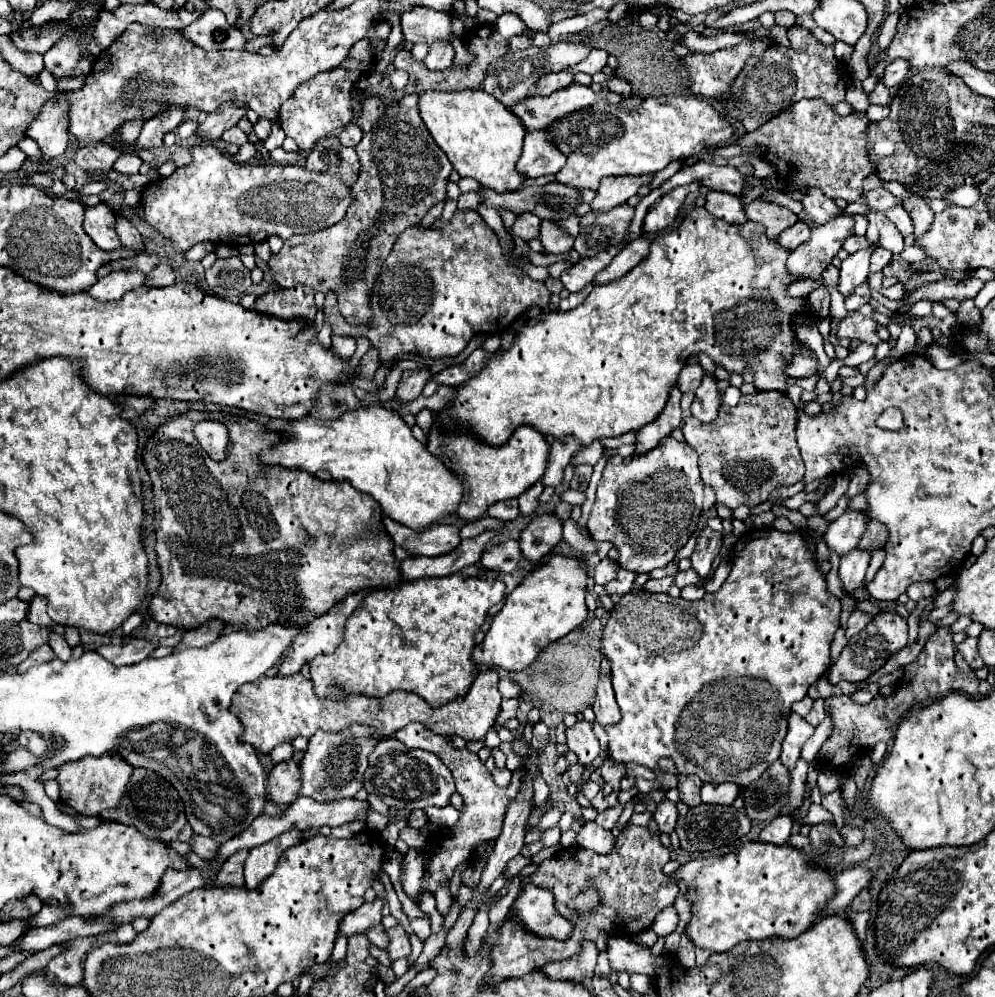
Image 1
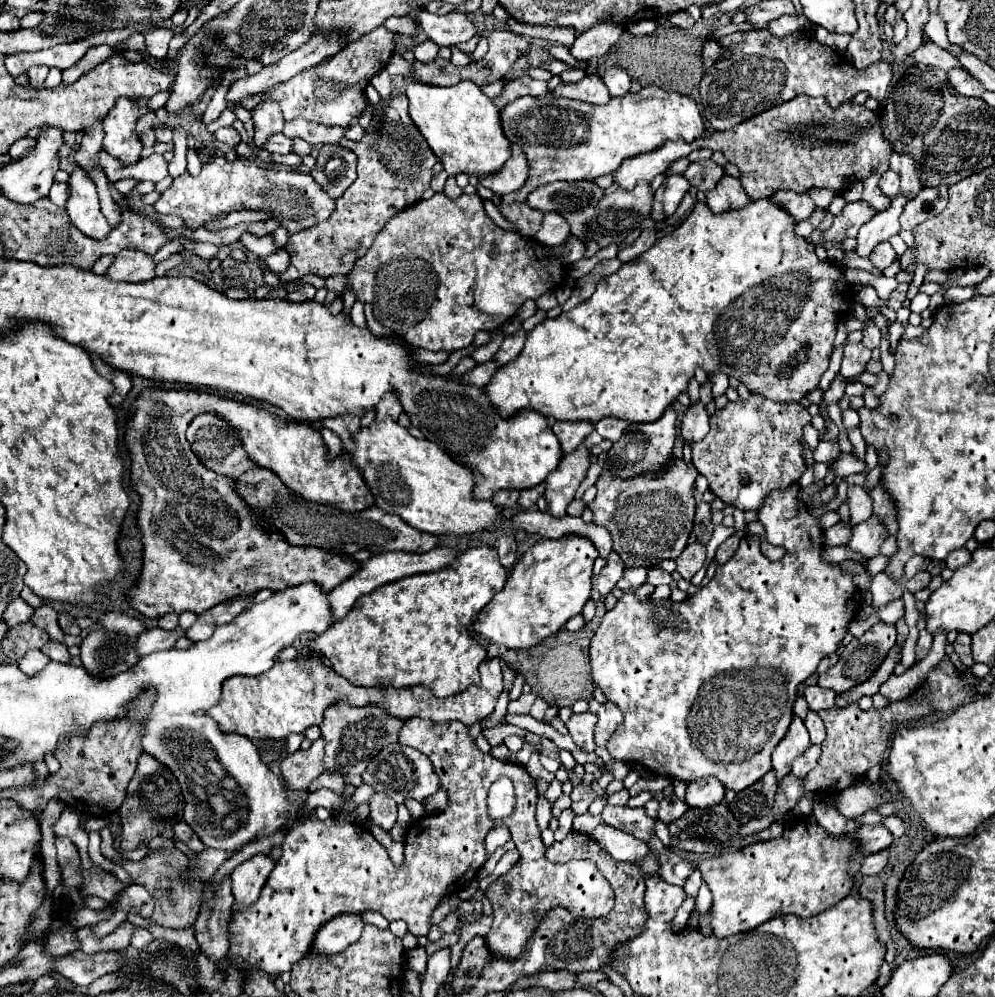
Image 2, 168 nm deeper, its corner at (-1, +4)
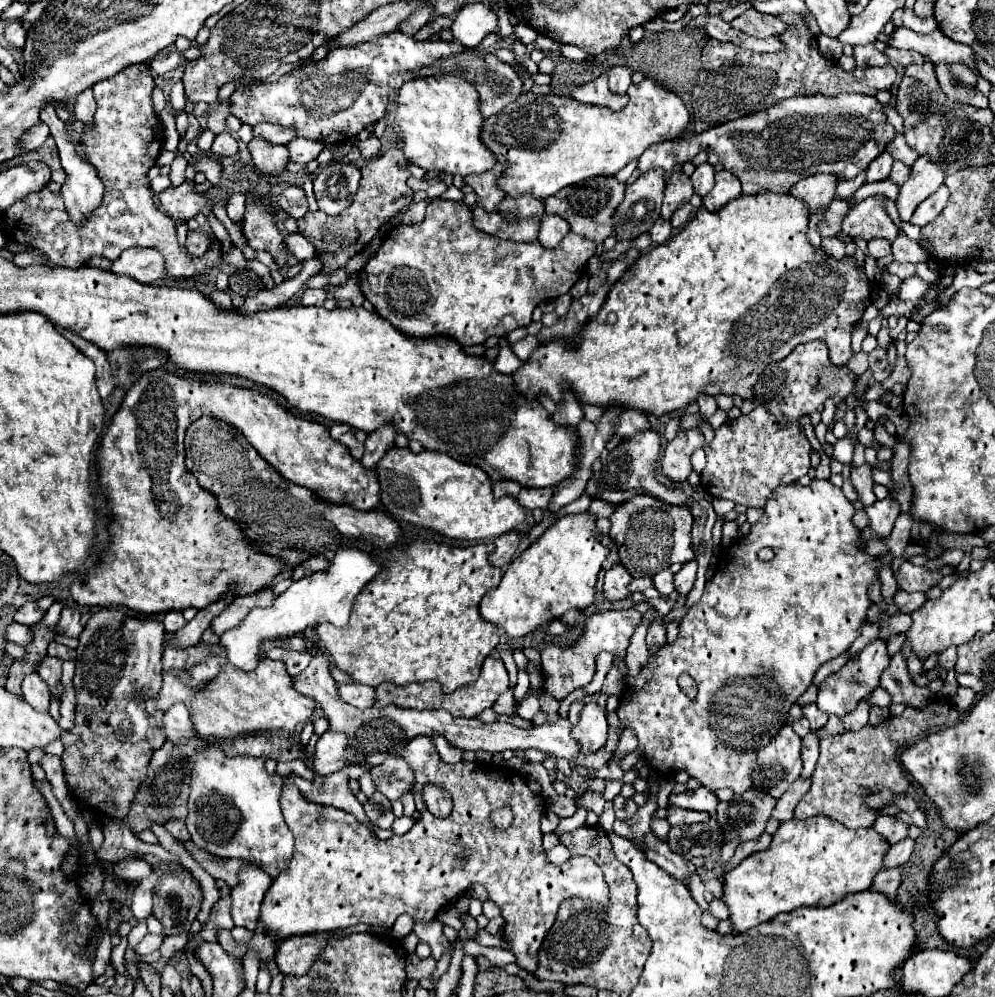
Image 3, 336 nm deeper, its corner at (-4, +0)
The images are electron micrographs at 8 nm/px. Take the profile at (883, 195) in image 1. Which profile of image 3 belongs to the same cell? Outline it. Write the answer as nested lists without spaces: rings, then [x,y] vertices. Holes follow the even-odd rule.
[[[894,161],[894,167],[892,167],[892,173],[890,173],[890,179],[896,181],[898,185],[902,185],[910,175],[910,167],[906,167],[904,163],[900,161]]]

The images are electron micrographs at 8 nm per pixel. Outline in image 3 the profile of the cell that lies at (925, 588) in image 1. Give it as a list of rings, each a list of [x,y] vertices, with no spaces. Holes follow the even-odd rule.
[[[904,561],[900,565],[900,571],[896,575],[896,581],[898,581],[898,587],[902,591],[920,591],[920,593],[926,593],[930,591],[934,585],[938,585],[942,579],[942,573],[940,571],[930,571],[926,567],[918,567],[918,565],[912,565],[910,561]]]

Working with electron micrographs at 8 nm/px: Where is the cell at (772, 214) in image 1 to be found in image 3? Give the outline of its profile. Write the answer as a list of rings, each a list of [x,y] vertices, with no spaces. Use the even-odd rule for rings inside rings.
[[[812,175],[792,187],[792,195],[808,203],[810,211],[828,207],[836,193],[836,179],[832,175]]]

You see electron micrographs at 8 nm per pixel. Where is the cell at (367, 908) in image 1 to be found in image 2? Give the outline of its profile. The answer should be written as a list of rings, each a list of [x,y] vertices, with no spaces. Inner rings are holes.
[[[337,915],[317,931],[317,939],[313,941],[313,953],[335,955],[345,951],[351,943],[355,943],[363,933],[361,915]]]

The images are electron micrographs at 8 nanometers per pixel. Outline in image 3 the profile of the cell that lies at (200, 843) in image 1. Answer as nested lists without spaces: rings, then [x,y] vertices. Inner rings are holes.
[[[168,819],[168,823],[164,823],[164,827],[166,827],[168,833],[172,833],[180,841],[188,841],[190,839],[190,833],[186,829],[186,821],[184,819]]]

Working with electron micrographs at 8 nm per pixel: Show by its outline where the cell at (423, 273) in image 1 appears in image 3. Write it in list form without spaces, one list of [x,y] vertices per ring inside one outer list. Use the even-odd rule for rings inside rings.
[[[436,199],[426,207],[422,223],[396,225],[390,229],[380,251],[358,273],[358,283],[376,313],[380,311],[380,315],[392,321],[392,325],[402,333],[414,337],[444,335],[466,347],[484,343],[492,335],[506,337],[510,331],[530,325],[534,307],[568,293],[568,289],[580,279],[588,259],[596,255],[596,247],[596,243],[572,231],[568,231],[554,249],[544,249],[539,241],[502,241],[478,231],[472,225],[472,211],[462,203]]]

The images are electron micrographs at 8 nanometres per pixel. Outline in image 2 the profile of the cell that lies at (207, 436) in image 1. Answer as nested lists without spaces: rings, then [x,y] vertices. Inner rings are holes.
[[[215,413],[197,415],[187,427],[187,439],[191,449],[197,453],[201,463],[211,471],[231,475],[237,479],[235,491],[253,507],[263,513],[265,519],[281,531],[291,545],[313,545],[321,549],[333,549],[341,553],[353,553],[357,549],[369,549],[371,553],[381,551],[409,551],[409,553],[425,553],[437,547],[439,537],[431,533],[423,533],[411,525],[407,525],[401,517],[381,511],[379,507],[369,507],[359,513],[347,513],[339,509],[329,509],[315,503],[305,503],[299,495],[291,493],[273,471],[257,467],[251,463],[247,453],[241,447],[241,441],[235,429]]]

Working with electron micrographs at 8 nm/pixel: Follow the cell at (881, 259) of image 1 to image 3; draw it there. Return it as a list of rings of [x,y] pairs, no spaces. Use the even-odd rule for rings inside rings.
[[[872,239],[872,241],[868,241],[868,251],[874,259],[880,259],[890,253],[890,243],[888,243],[888,239]]]

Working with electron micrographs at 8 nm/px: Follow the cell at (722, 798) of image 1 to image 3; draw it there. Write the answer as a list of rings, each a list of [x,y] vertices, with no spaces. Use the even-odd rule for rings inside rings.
[[[698,787],[698,789],[692,789],[692,791],[684,791],[684,793],[672,793],[668,797],[668,805],[682,807],[682,809],[692,809],[692,811],[714,813],[716,805],[718,805],[718,799],[706,787]]]

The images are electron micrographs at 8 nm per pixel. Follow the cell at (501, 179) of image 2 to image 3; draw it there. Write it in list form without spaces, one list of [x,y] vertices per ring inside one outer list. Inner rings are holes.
[[[498,161],[498,163],[496,163],[492,169],[488,169],[486,173],[466,175],[466,177],[464,177],[464,183],[470,185],[472,191],[476,193],[476,197],[478,197],[476,203],[478,203],[484,211],[488,211],[488,213],[496,211],[496,205],[500,203],[500,199],[506,197],[506,195],[496,187],[496,181],[498,181],[502,169],[504,169],[504,163]]]

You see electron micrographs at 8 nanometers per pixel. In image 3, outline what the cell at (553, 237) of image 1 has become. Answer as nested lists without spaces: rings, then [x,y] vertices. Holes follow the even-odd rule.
[[[542,215],[540,219],[540,233],[538,233],[538,241],[544,247],[556,247],[562,237],[570,231],[570,225],[560,217],[560,215]]]

